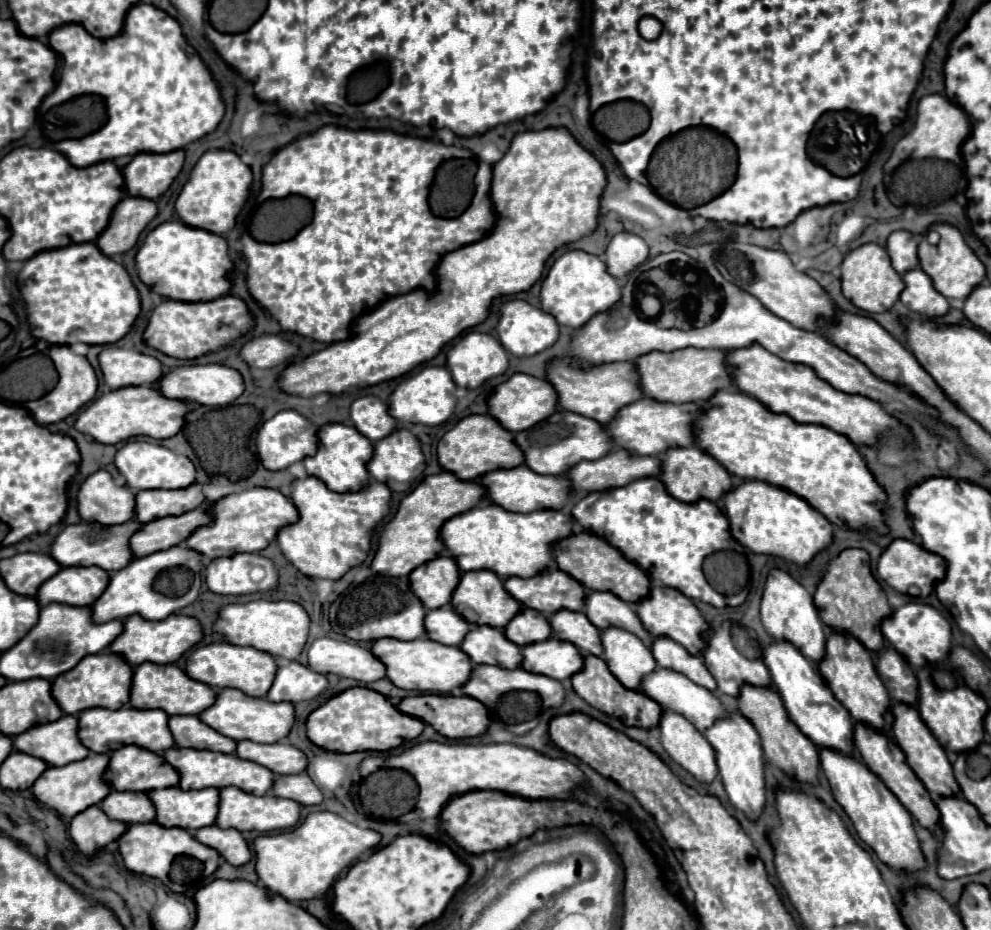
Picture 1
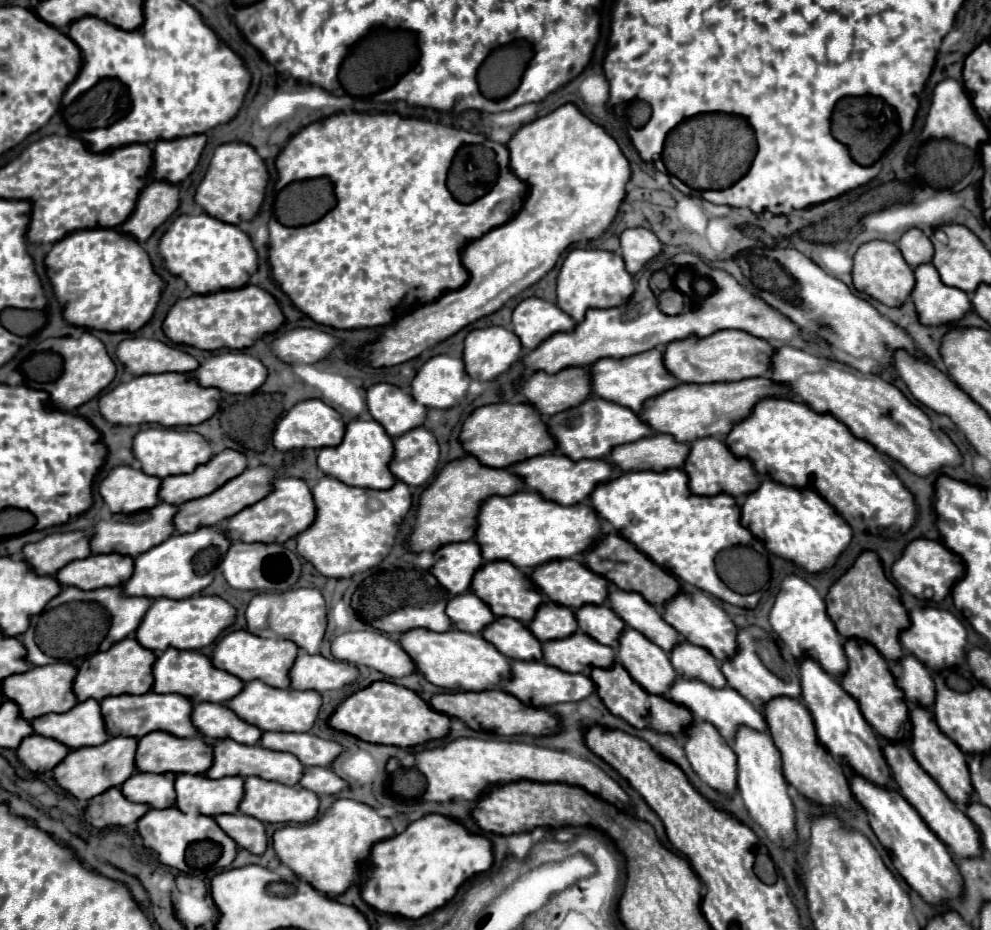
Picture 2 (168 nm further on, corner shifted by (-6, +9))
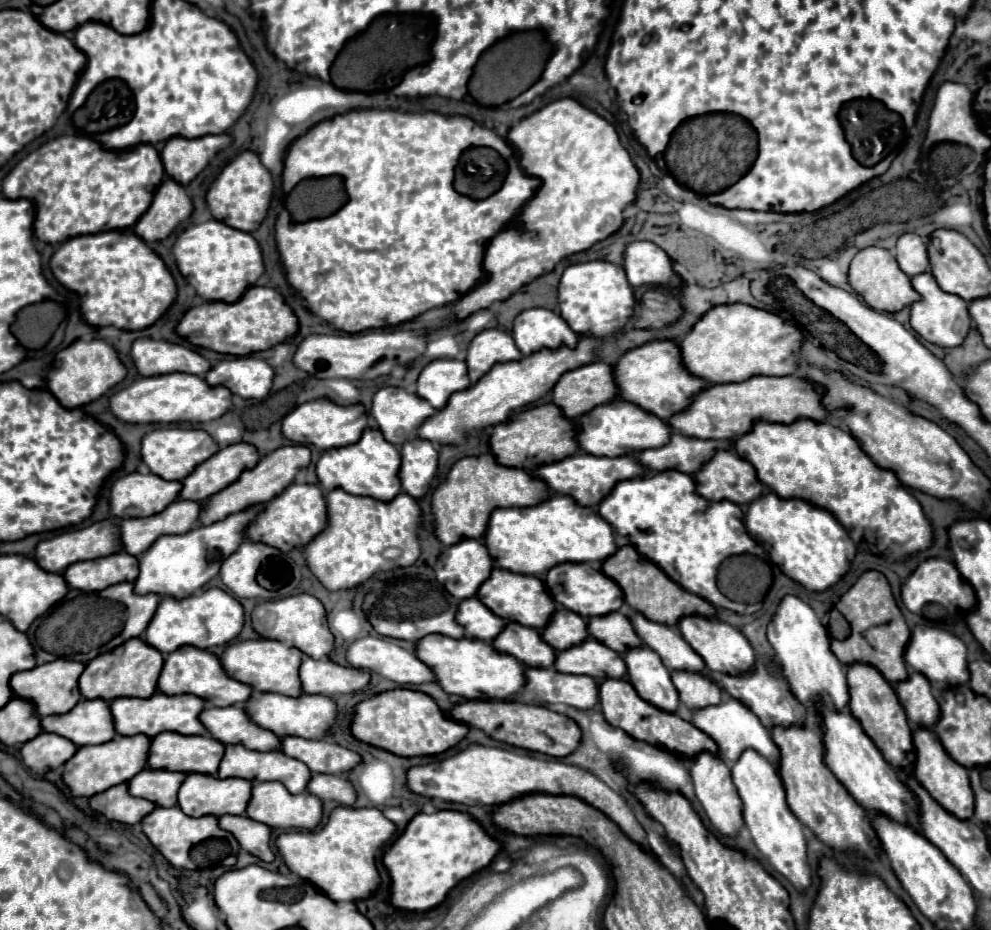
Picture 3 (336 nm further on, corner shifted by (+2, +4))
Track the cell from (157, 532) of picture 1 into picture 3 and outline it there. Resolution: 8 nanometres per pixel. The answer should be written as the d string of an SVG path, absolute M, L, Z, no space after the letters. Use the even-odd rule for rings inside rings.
M285 445L285 447L275 449L273 453L265 455L255 469L243 471L243 475L239 477L239 481L235 481L227 489L215 493L215 497L207 499L203 503L203 509L201 509L201 515L199 515L199 525L211 525L215 521L221 521L227 515L233 515L233 513L239 513L243 509L249 509L251 505L269 503L285 487L289 487L293 483L297 471L303 469L303 467L307 467L309 463L311 463L311 449L305 447L305 445Z

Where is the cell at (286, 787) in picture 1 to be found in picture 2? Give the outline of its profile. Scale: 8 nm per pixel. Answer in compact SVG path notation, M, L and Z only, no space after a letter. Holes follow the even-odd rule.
M319 766L305 768L299 784L315 794L339 794L343 788L347 788L347 782L341 780L331 768Z

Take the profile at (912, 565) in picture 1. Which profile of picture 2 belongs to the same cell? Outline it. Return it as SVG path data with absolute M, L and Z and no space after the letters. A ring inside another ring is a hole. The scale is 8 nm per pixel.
M917 538L909 542L901 554L899 560L891 566L891 574L897 580L899 586L903 586L907 592L911 592L917 598L929 598L933 602L941 602L953 588L953 584L963 576L965 564L963 560L951 552L947 546L943 546L937 540L927 540L927 538Z

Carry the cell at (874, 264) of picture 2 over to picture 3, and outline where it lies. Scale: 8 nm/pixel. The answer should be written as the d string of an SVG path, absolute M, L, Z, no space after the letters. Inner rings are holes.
M865 247L853 257L849 267L849 285L865 299L869 307L883 313L897 313L919 299L919 293L911 287L911 279L899 269L897 259L891 251L881 247Z

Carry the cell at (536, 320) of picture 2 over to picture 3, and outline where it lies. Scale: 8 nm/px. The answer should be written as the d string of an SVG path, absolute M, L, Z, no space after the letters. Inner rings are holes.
M527 309L519 313L513 323L513 339L525 357L541 349L573 349L579 343L579 335L561 315L547 309Z

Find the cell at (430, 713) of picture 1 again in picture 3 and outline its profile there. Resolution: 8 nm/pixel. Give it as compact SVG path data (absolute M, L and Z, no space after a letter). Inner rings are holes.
M465 701L453 707L451 717L469 727L483 729L487 735L491 735L497 741L503 741L527 751L545 753L551 757L571 755L581 743L579 725L567 715L559 715L547 707L525 705L515 701Z

